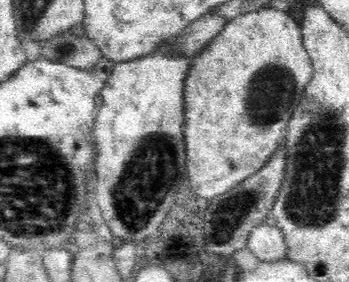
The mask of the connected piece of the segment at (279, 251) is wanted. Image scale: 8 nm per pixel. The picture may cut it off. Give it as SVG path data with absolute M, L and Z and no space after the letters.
M266 223L252 229L247 247L260 262L270 263L286 259L286 251L288 251L288 246L284 242L284 232L278 226L270 226Z

